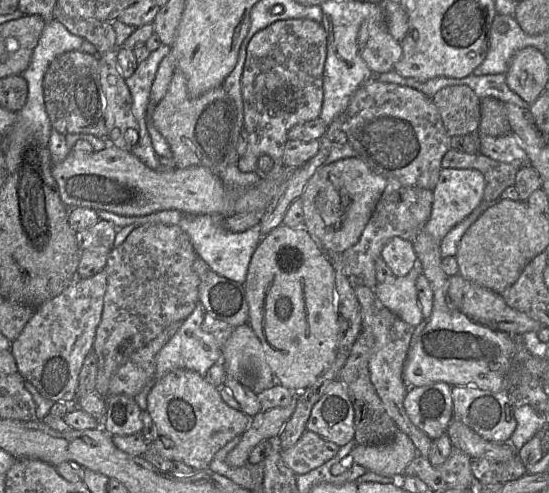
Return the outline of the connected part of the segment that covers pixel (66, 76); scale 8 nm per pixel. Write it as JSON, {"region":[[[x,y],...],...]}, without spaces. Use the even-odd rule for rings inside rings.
{"region":[[[72,50],[56,56],[43,78],[45,107],[53,129],[59,133],[85,133],[107,140],[105,95],[99,81],[98,56]]]}

